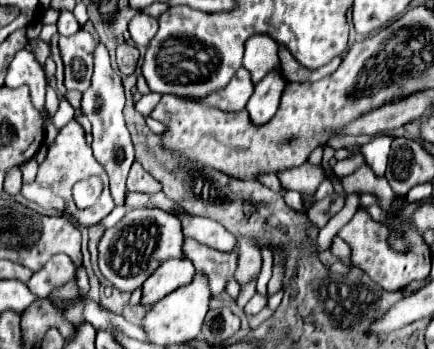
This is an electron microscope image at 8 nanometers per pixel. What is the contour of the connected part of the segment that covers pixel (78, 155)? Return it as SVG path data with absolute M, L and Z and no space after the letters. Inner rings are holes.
M71 120L59 134L57 134L57 140L51 142L47 146L47 156L45 160L39 164L39 172L35 176L33 182L29 184L23 184L21 186L21 196L25 196L27 200L33 200L35 204L39 204L41 208L51 208L51 210L59 210L63 214L69 214L73 216L81 226L93 226L93 224L99 224L107 214L111 214L111 210L115 208L115 202L111 198L111 192L107 188L107 174L105 170L101 168L101 164L93 158L91 154L91 146L85 142L85 132L83 128ZM89 176L99 176L103 180L103 194L101 198L97 200L97 204L93 208L87 208L87 210L79 210L71 198L71 188L77 180L81 178L89 178Z

